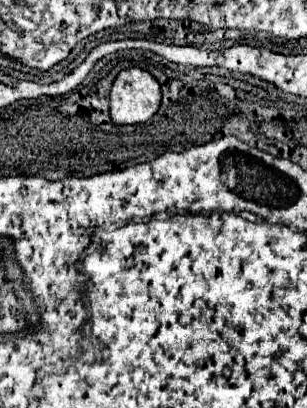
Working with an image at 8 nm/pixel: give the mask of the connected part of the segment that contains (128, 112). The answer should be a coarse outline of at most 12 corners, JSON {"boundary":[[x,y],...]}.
{"boundary":[[122,70],[110,90],[114,124],[140,124],[160,108],[158,80]]}

